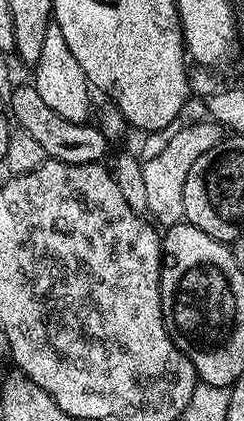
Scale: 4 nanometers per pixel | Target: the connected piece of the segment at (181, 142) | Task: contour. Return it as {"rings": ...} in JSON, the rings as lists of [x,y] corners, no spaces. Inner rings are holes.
{"rings":[[[193,123],[190,127],[176,128],[167,143],[154,155],[153,159],[142,164],[143,181],[147,196],[147,211],[162,228],[168,229],[182,222],[185,217],[183,209],[183,185],[187,185],[187,173],[199,157],[207,153],[223,138],[223,131],[217,123]],[[179,129],[179,130],[178,130]],[[161,223],[162,224],[161,224]]]}

